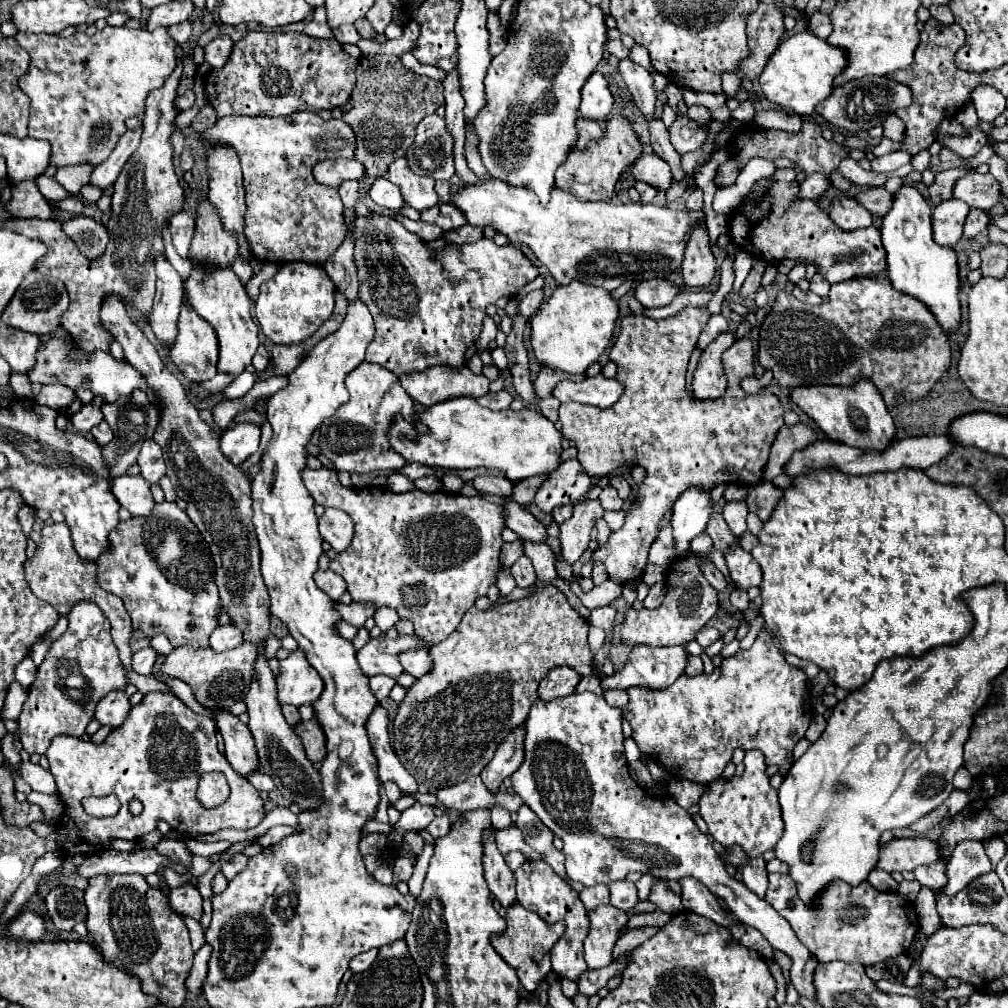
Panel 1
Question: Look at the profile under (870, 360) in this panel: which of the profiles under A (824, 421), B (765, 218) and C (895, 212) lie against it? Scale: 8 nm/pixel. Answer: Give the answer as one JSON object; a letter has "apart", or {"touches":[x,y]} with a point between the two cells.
{"A":{"touches":[848,386]},"B":{"touches":[861,276]},"C":{"touches":[919,302]}}

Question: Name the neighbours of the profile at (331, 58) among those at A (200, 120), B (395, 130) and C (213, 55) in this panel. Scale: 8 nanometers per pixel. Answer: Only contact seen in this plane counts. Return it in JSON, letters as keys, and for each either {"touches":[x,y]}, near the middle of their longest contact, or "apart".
{"A":{"touches":[213,108]},"B":{"touches":[354,82]},"C":{"touches":[226,60]}}

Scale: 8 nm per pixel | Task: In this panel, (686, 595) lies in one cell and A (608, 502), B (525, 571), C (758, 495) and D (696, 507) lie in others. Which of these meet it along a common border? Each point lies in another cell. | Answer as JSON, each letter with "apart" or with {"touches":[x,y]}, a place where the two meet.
{"A":"apart","B":"apart","C":"apart","D":{"touches":[682,558]}}

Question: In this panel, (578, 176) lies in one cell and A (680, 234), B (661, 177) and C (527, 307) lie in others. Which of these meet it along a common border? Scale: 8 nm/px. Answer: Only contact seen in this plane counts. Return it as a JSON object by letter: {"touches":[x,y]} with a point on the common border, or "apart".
{"A":{"touches":[578,197]},"B":{"touches":[636,159]},"C":"apart"}

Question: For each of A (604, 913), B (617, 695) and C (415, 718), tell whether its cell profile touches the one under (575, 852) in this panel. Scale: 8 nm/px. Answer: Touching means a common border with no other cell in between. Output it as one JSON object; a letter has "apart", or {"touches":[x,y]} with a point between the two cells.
{"A":"apart","B":{"touches":[610,704]},"C":{"touches":[529,711]}}

